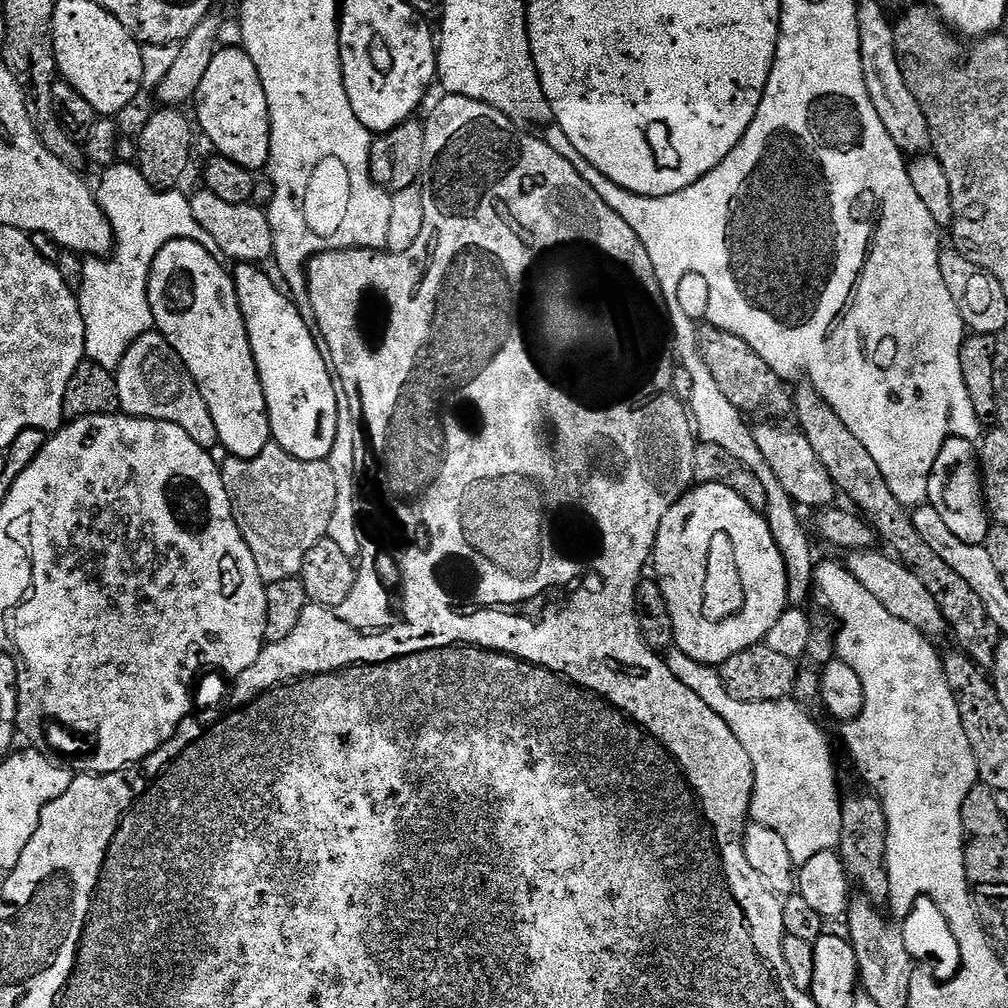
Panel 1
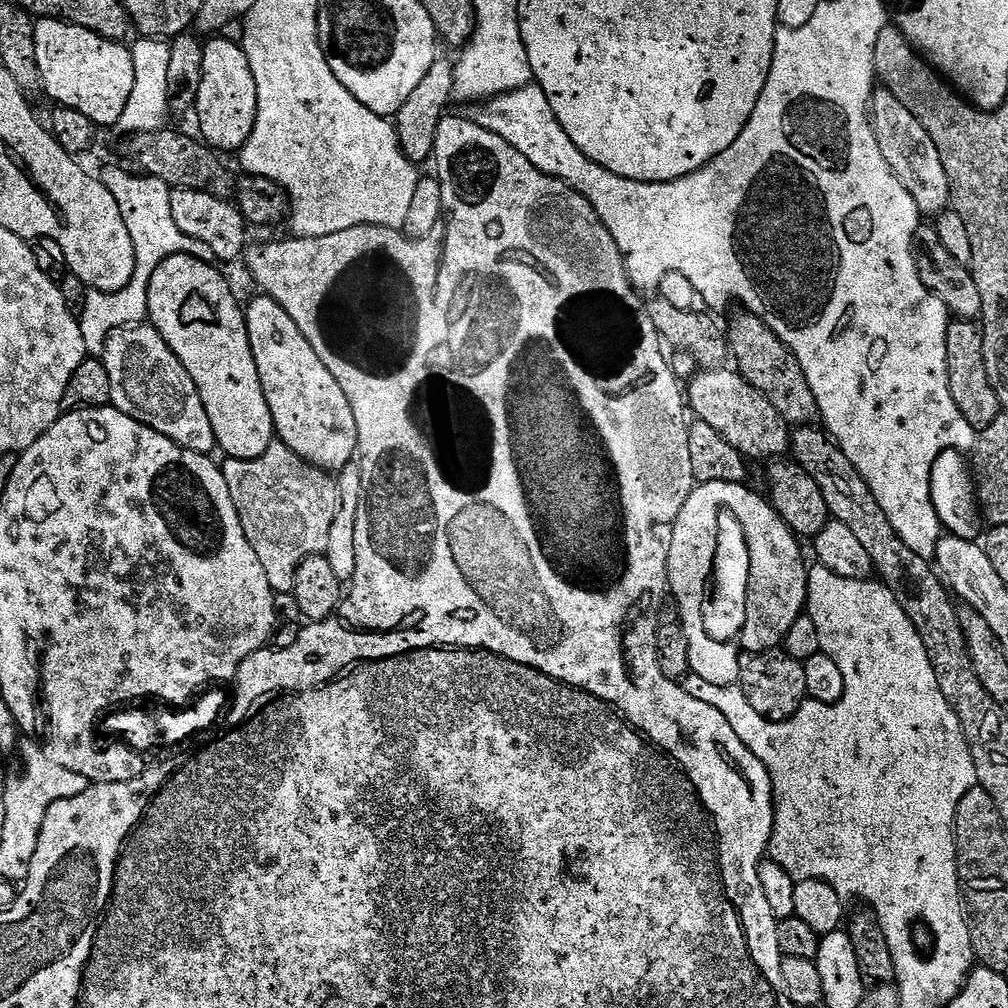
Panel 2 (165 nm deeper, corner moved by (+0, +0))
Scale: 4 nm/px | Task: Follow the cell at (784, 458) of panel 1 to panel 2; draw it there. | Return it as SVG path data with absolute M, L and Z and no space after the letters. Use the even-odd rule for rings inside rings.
M721 366L711 370L700 370L692 380L686 384L686 404L692 408L695 419L706 422L734 446L749 461L764 460L772 462L783 457L790 448L789 425L770 406L770 402L750 382L746 382L743 376L735 370L729 370Z

